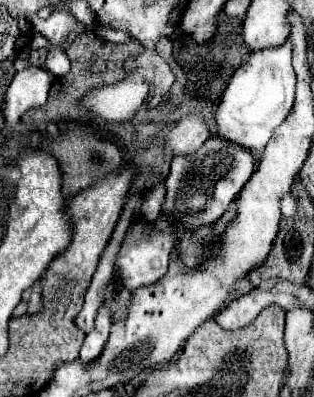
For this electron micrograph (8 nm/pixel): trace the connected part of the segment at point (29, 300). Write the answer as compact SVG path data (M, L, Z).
M34 283L28 291L24 291L22 301L26 301L26 305L28 305L26 313L38 313L42 309L42 285Z

